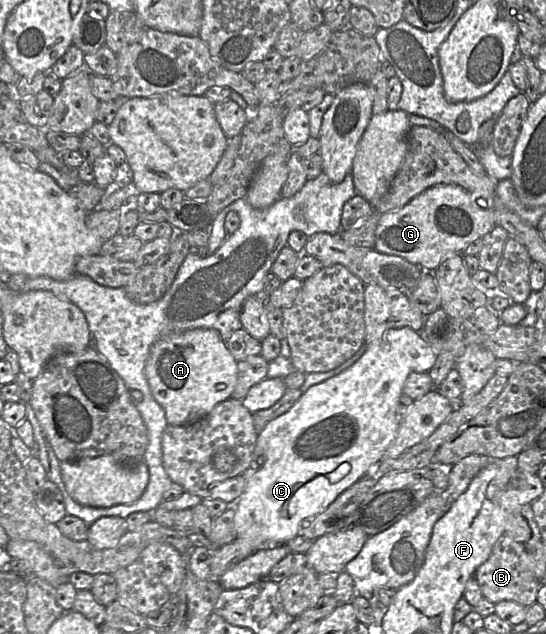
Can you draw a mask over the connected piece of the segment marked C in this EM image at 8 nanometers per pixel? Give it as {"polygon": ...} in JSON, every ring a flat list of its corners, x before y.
{"polygon":[[409,327,387,329,352,366,311,386,287,412,270,421,258,434,245,491,234,504,237,539,247,541,254,551,286,545,299,536,301,527,309,520,368,475,397,436,397,406,407,377,411,373,428,373,436,358,419,331]]}

